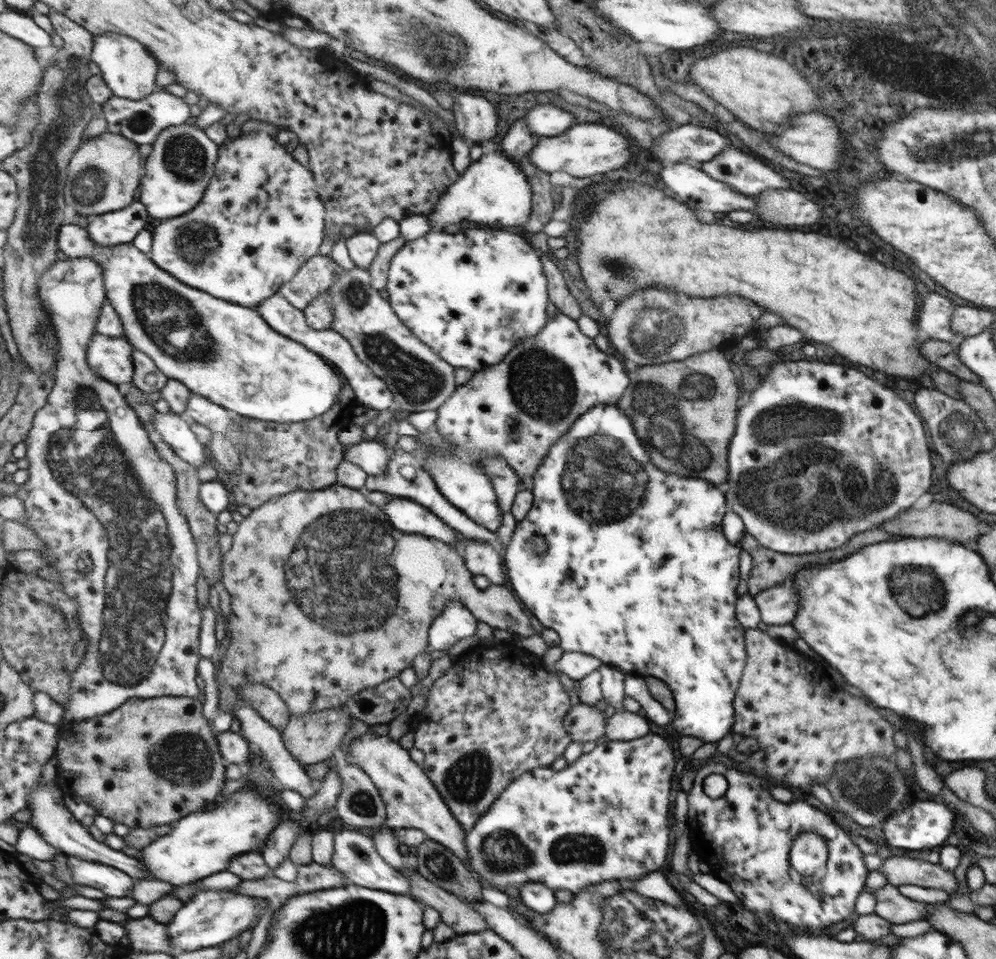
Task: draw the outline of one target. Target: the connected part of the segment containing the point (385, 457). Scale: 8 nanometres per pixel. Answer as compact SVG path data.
M364 439L346 448L348 449L345 451L345 460L358 463L367 476L380 477L386 473L391 452L382 443Z

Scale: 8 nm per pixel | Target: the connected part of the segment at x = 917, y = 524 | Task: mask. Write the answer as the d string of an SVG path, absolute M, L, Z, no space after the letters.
M932 502L926 510L906 510L898 516L886 521L884 530L892 534L902 536L936 536L936 538L948 538L954 542L974 542L980 538L980 520L964 512L956 506Z

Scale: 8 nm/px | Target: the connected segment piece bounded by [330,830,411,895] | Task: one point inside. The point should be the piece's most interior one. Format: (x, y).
(355, 854)

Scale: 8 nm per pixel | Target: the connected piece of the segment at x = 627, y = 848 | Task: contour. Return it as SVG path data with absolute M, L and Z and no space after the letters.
M652 732L634 740L610 740L601 746L596 746L588 754L582 753L574 764L569 764L560 771L556 771L552 767L544 767L524 773L524 778L518 777L516 782L512 781L512 786L508 785L508 790L504 789L504 794L500 793L500 802L496 802L496 806L492 804L492 810L488 809L488 814L484 813L484 818L479 818L480 826L476 826L476 830L470 829L466 832L467 851L471 856L467 866L474 872L474 875L480 876L479 880L492 884L502 892L510 886L522 888L523 882L534 881L545 884L554 892L569 890L573 895L578 895L584 888L588 888L588 886L591 888L592 884L603 880L619 880L620 882L638 880L645 874L657 871L666 862L666 856L668 856L668 848L670 848L668 808L670 808L672 774L674 774L672 746L668 744L668 740L664 740Z

